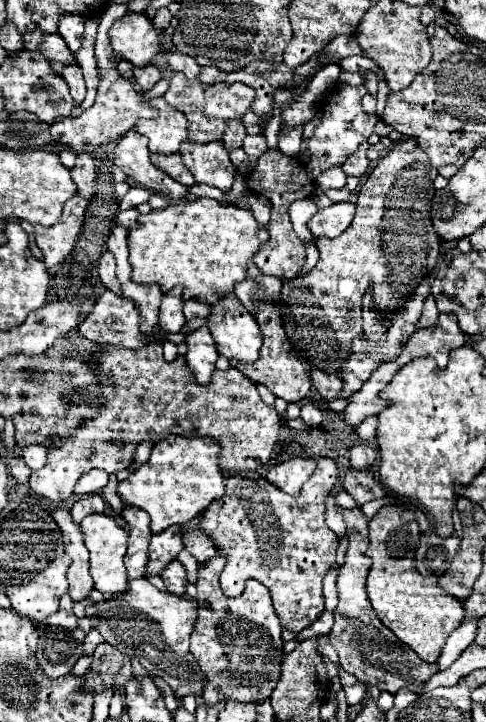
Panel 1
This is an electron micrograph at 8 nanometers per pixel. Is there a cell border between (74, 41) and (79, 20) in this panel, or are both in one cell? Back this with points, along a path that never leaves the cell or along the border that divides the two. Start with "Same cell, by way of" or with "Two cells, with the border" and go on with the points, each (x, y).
Same cell, by way of (71, 39)

